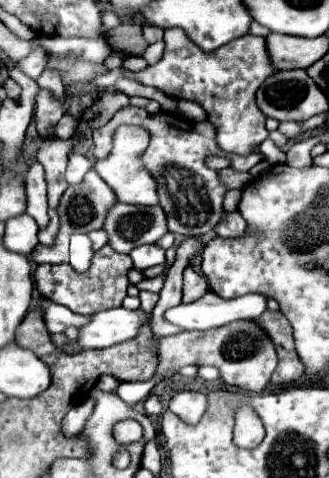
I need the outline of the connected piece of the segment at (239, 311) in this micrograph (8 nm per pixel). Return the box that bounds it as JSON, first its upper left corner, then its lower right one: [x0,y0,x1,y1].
[167,292,267,330]

